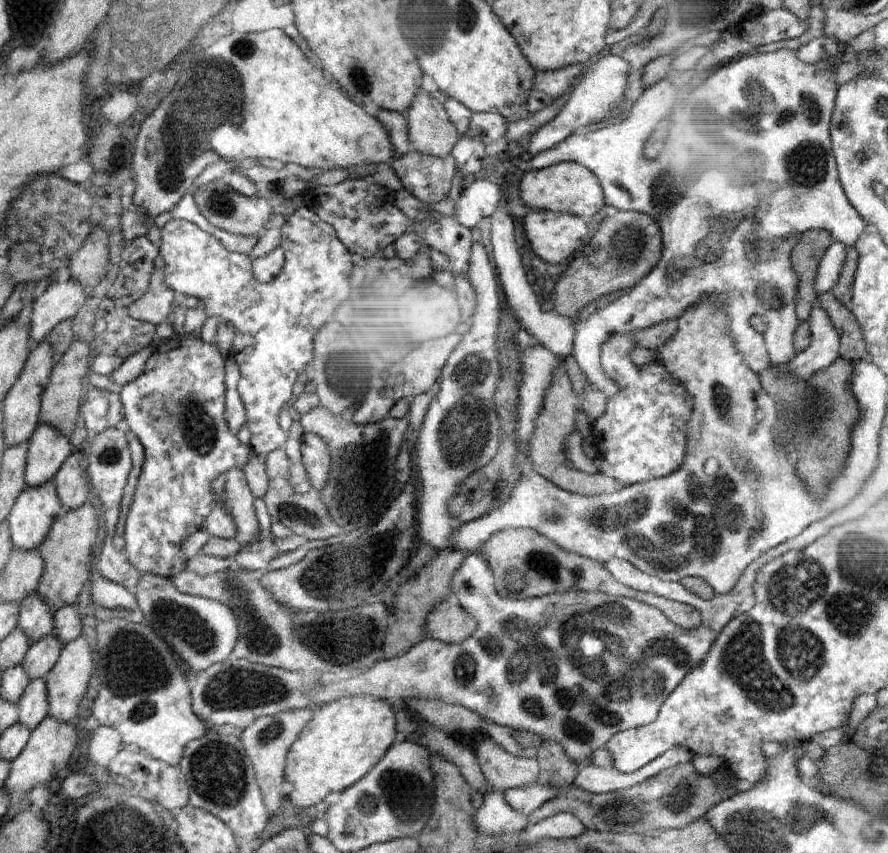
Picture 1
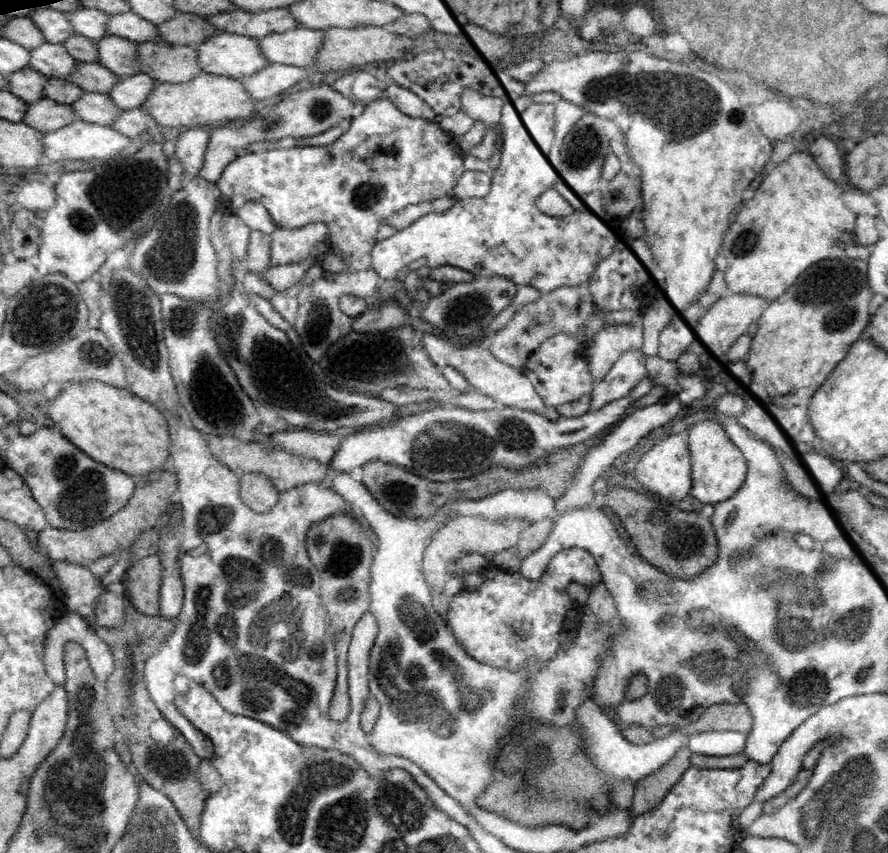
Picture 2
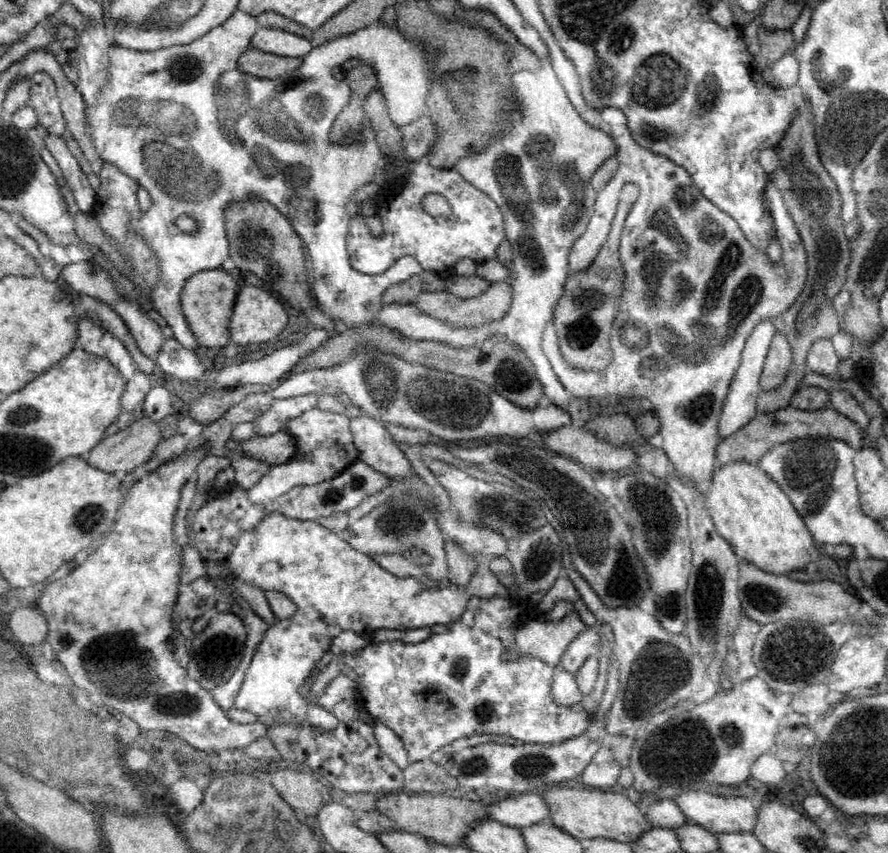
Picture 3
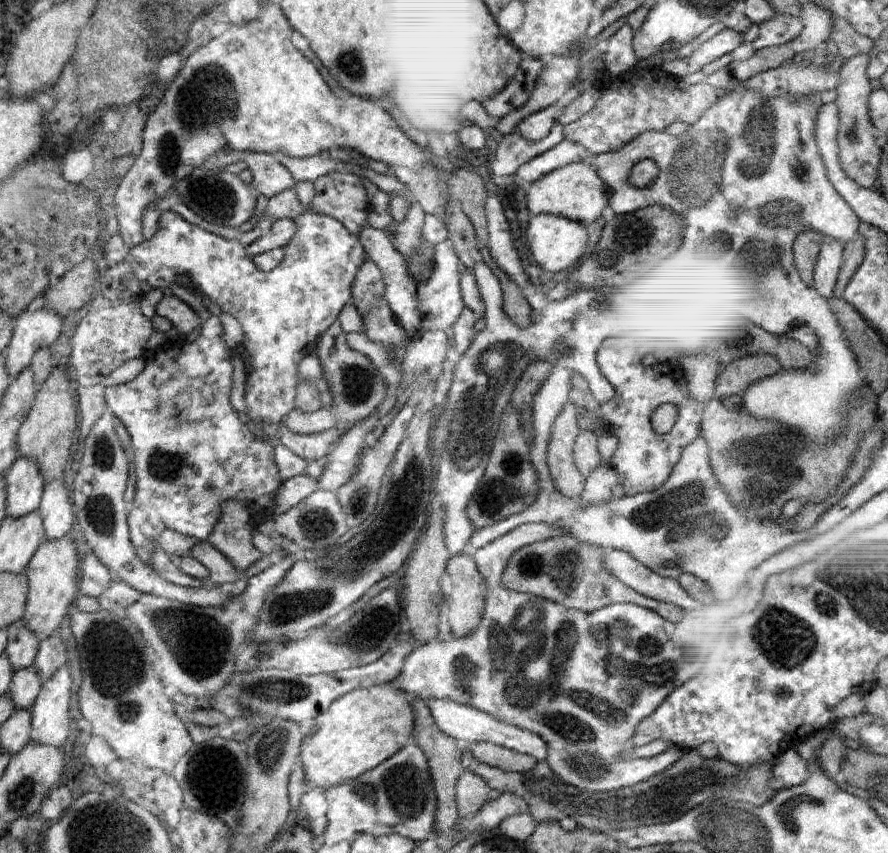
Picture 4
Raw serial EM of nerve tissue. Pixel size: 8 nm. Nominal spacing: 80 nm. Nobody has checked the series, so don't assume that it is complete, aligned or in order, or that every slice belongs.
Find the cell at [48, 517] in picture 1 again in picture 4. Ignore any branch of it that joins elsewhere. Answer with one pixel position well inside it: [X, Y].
[18, 540]

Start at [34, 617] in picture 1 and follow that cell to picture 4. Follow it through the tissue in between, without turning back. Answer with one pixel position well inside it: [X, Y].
[23, 648]

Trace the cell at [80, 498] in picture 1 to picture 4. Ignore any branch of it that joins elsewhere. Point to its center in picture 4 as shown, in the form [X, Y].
[55, 508]

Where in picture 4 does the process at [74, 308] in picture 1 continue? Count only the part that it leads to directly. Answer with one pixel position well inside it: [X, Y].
[39, 329]

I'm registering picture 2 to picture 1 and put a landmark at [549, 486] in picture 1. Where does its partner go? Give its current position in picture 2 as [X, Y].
[422, 543]

